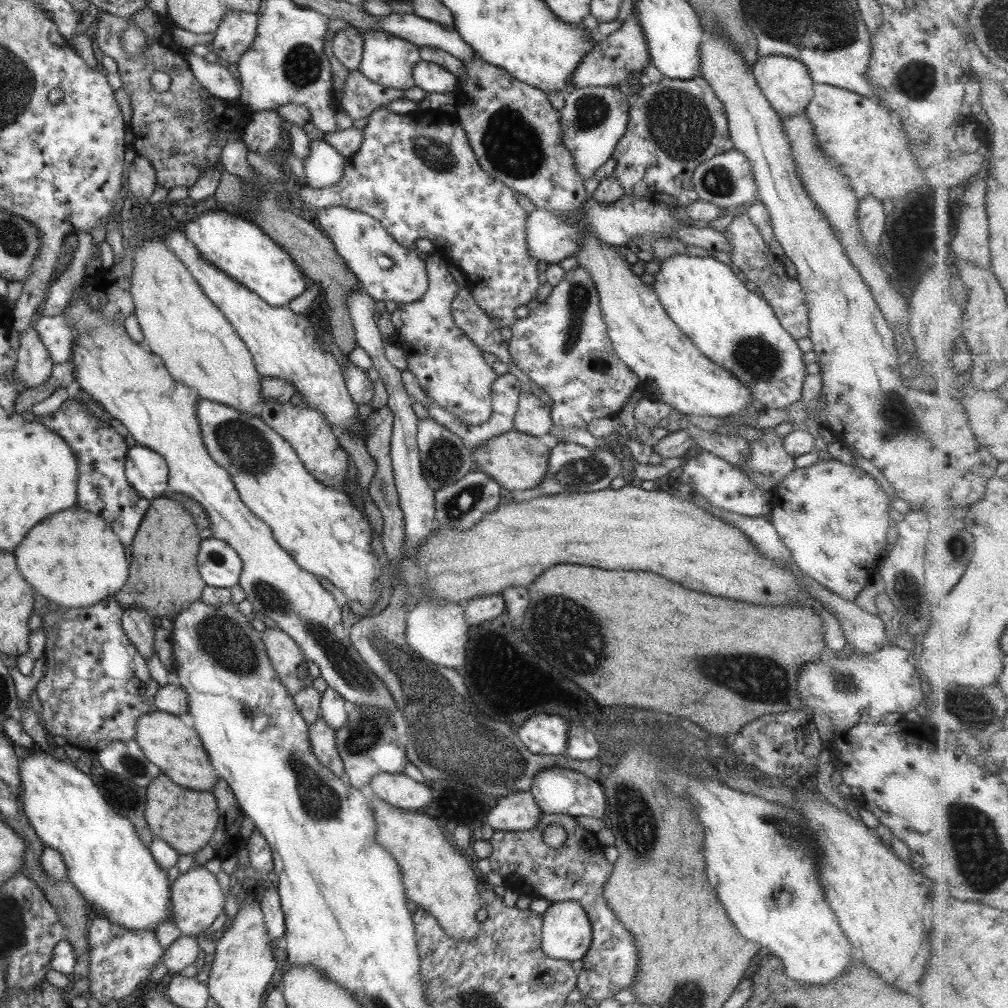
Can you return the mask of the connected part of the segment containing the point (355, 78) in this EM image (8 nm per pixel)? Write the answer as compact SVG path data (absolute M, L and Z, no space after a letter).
M356 69L350 71L346 77L338 106L344 109L351 119L358 120L367 118L389 102L404 98L403 94L404 90L386 88L368 80Z

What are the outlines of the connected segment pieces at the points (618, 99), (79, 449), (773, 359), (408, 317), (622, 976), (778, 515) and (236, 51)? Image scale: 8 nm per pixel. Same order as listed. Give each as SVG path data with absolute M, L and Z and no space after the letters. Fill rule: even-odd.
M588 86L569 90L566 105L560 114L563 144L570 150L575 172L582 181L595 173L610 160L616 146L627 130L629 105L627 97L616 86Z
M72 396L61 404L57 412L37 419L52 431L56 431L76 455L78 465L76 504L88 512L100 514L118 534L120 542L124 546L130 546L150 507L150 499L140 496L127 481L125 460L129 448L125 438L111 425L100 422L96 416L92 416L90 410L84 408L80 402L76 402Z
M672 255L659 261L651 285L666 308L672 322L708 357L713 363L724 367L738 377L753 394L752 398L762 408L782 410L802 398L804 378L809 377L796 339L792 338L781 325L768 301L749 283L736 277L730 267L714 257Z
M434 252L425 260L425 266L429 286L424 296L413 303L397 303L398 307L391 313L391 322L400 333L393 342L404 350L407 369L418 379L420 388L429 398L466 424L482 424L492 414L490 386L497 375L492 365L484 361L481 348L458 328L452 318L450 304L460 286L450 263L443 253Z
M540 814L540 820L534 828L526 831L503 831L495 830L493 837L489 840L492 846L492 854L488 858L491 870L500 874L505 885L517 892L519 896L528 896L528 898L546 898L550 903L559 903L562 901L576 901L588 914L592 923L592 942L588 952L582 958L583 967L578 972L576 989L583 996L583 1001L591 1007L596 1006L606 998L613 996L625 986L632 986L636 973L638 973L638 954L636 954L636 944L632 942L630 932L624 928L624 924L618 920L618 916L612 912L606 898L604 898L604 887L614 870L613 864L605 858L605 846L599 843L597 835L589 831L588 828L580 827L578 821L567 814ZM557 824L562 826L567 832L567 839L559 848L548 847L544 843L542 833L546 826Z
M836 459L831 460L819 460L818 463L808 467L794 467L792 472L788 473L788 476L784 477L781 484L775 488L776 496L778 496L778 504L774 502L772 504L772 509L770 512L770 519L772 525L776 527L782 543L788 547L790 555L792 555L792 560L796 563L796 566L802 571L806 576L810 576L813 580L816 580L816 583L819 583L821 586L824 586L827 590L830 590L834 595L840 596L843 600L854 601L860 592L873 582L873 579L876 577L878 570L878 556L881 554L882 548L886 544L886 534L887 530L890 528L890 500L888 495L883 490L880 490L878 482L876 479L869 475L858 466L844 464L841 461Z
M228 10L219 22L210 51L225 66L236 64L256 38L257 26L256 13Z

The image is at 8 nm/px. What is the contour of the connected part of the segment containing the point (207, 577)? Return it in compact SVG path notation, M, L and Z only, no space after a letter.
M214 537L201 539L196 563L207 586L230 589L239 584L242 559L223 540Z

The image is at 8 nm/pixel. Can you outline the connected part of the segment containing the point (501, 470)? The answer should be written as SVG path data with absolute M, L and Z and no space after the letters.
M512 429L500 436L492 436L488 442L476 446L472 452L477 462L474 467L476 470L488 473L502 488L515 493L532 490L532 488L538 487L540 480L544 480L546 470L548 470L551 443Z

